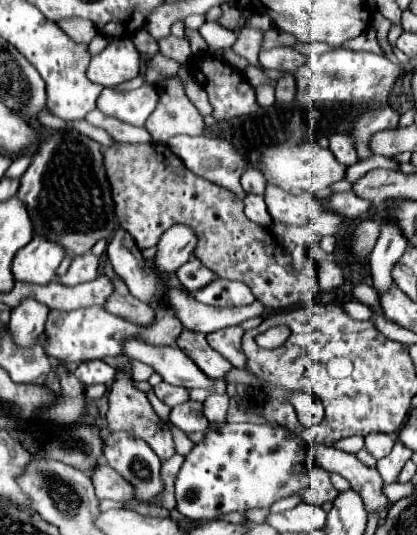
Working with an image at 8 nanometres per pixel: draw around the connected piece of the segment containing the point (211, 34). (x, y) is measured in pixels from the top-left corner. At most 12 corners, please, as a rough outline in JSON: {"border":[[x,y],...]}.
{"border":[[205,22],[199,29],[209,48],[224,49],[239,32]]}

